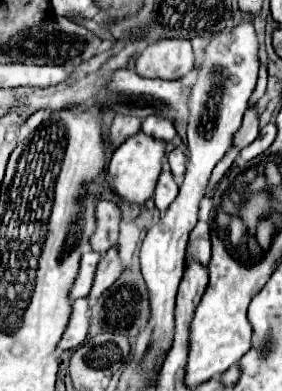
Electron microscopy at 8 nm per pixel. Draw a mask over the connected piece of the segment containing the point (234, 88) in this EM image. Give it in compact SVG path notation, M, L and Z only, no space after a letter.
M244 16L228 32L218 32L210 40L204 52L204 60L198 66L198 78L190 92L190 122L188 122L188 168L184 182L180 184L180 194L170 204L166 214L154 224L140 248L140 264L146 286L152 294L150 310L154 318L154 332L150 350L144 362L146 372L154 370L156 358L166 354L172 346L174 336L174 300L178 282L182 280L182 270L186 268L186 244L192 228L196 226L200 202L206 196L206 186L214 166L232 146L234 134L240 130L244 110L248 108L248 98L254 92L258 80L258 38L250 16Z

